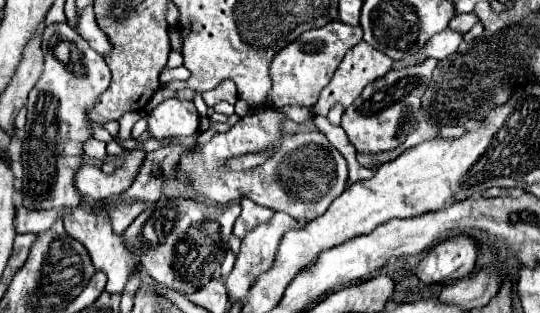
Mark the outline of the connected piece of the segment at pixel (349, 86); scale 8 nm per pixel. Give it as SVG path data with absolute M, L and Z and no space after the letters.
M361 41L357 46L354 46L351 50L348 50L344 56L331 84L328 84L320 93L319 102L313 106L313 114L319 114L319 116L327 116L329 108L335 106L335 104L341 104L343 108L349 108L355 98L363 92L363 88L379 78L383 78L389 70L393 68L393 60L389 60L383 52L375 50L373 46L369 46L367 42Z

